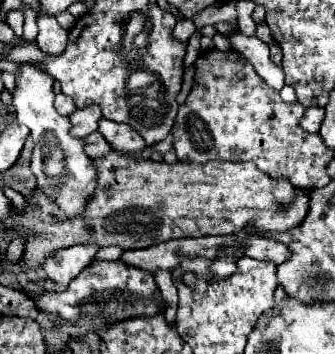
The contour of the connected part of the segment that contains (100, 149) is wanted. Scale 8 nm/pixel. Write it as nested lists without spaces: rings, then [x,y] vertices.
[[[91,133],[83,141],[85,141],[85,153],[89,157],[101,157],[101,155],[105,155],[105,153],[111,151],[111,147],[107,147],[107,141],[103,137],[99,137],[97,133]]]

